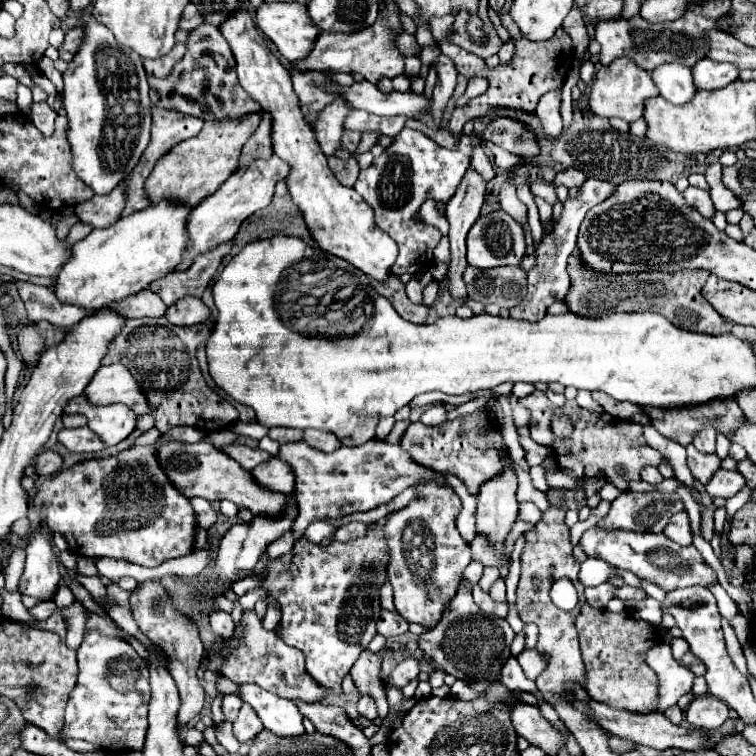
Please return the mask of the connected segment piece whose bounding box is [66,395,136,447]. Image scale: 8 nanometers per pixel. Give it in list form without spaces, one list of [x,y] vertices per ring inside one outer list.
[[[84,395],[74,397],[68,405],[66,411],[78,411],[88,417],[88,427],[100,437],[106,447],[118,445],[122,439],[126,439],[134,427],[136,427],[136,415],[132,413],[130,407],[126,405],[90,405]]]

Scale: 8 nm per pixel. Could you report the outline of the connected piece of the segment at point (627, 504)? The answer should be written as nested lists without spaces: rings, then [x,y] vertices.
[[[624,491],[612,501],[608,515],[598,523],[606,529],[630,529],[630,531],[652,531],[662,533],[664,525],[678,511],[684,511],[684,501],[676,491],[660,493],[632,493]]]

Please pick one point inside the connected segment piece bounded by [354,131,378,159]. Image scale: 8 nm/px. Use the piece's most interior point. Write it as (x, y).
(368, 139)

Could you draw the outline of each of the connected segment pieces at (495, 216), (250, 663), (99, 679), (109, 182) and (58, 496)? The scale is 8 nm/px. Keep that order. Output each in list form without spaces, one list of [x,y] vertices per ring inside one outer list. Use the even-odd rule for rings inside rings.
[[[502,209],[478,217],[478,221],[472,225],[468,233],[466,243],[468,243],[468,263],[478,269],[490,269],[500,265],[520,265],[526,253],[524,229]]]
[[[246,611],[240,619],[240,625],[244,627],[244,635],[242,635],[242,641],[238,643],[238,649],[226,661],[220,661],[216,653],[204,657],[202,665],[206,665],[206,669],[218,671],[220,675],[228,677],[236,685],[244,685],[244,683],[260,685],[262,689],[276,693],[278,697],[284,697],[284,699],[302,699],[312,703],[326,697],[326,691],[318,687],[314,679],[306,673],[302,653],[286,645],[274,631],[264,631],[262,621],[254,615],[254,611]],[[206,659],[210,659],[210,663],[206,663]]]
[[[88,629],[82,645],[78,647],[78,669],[78,683],[68,697],[64,727],[60,729],[58,739],[84,739],[98,743],[110,753],[142,749],[148,729],[146,715],[150,701],[146,661],[128,641],[102,637],[96,629]]]
[[[92,15],[84,17],[84,43],[76,57],[64,71],[64,93],[62,103],[68,113],[68,141],[72,147],[72,165],[76,175],[92,187],[94,193],[110,193],[126,175],[132,173],[140,155],[150,141],[150,109],[152,101],[148,97],[148,77],[142,67],[142,59],[132,49],[120,45],[110,29],[98,23]]]
[[[156,445],[130,447],[112,457],[94,457],[62,469],[54,479],[38,485],[34,505],[46,515],[54,533],[62,533],[68,549],[92,558],[126,559],[142,567],[156,567],[166,559],[192,553],[196,519],[190,501],[178,493],[156,461]],[[94,529],[96,541],[80,542],[78,533]]]

